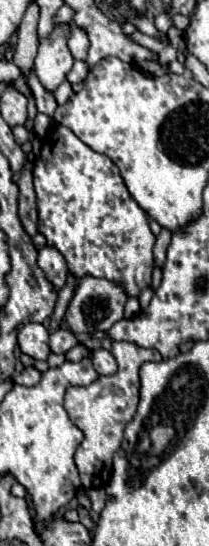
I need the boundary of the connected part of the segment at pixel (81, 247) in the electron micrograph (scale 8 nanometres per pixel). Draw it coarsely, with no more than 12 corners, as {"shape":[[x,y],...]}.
{"shape":[[69,128],[33,164],[39,232],[77,280],[139,298],[155,236]]}

